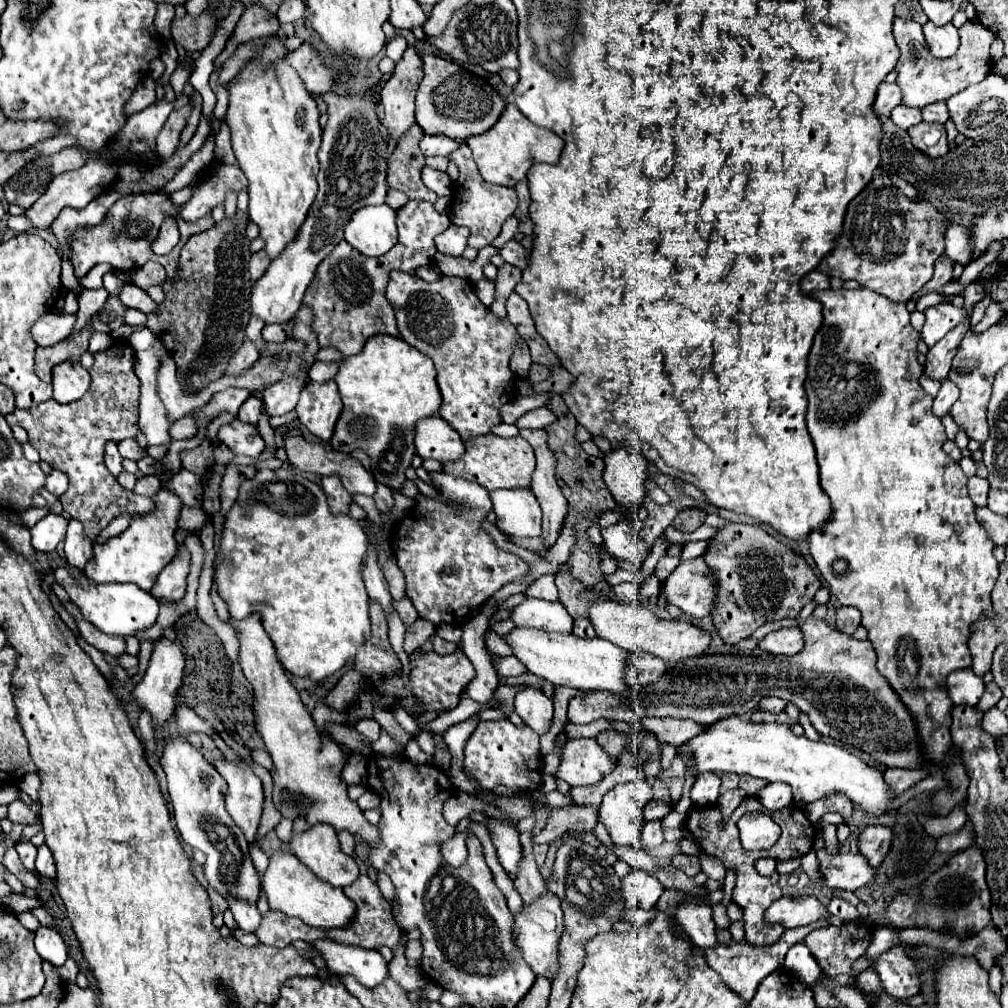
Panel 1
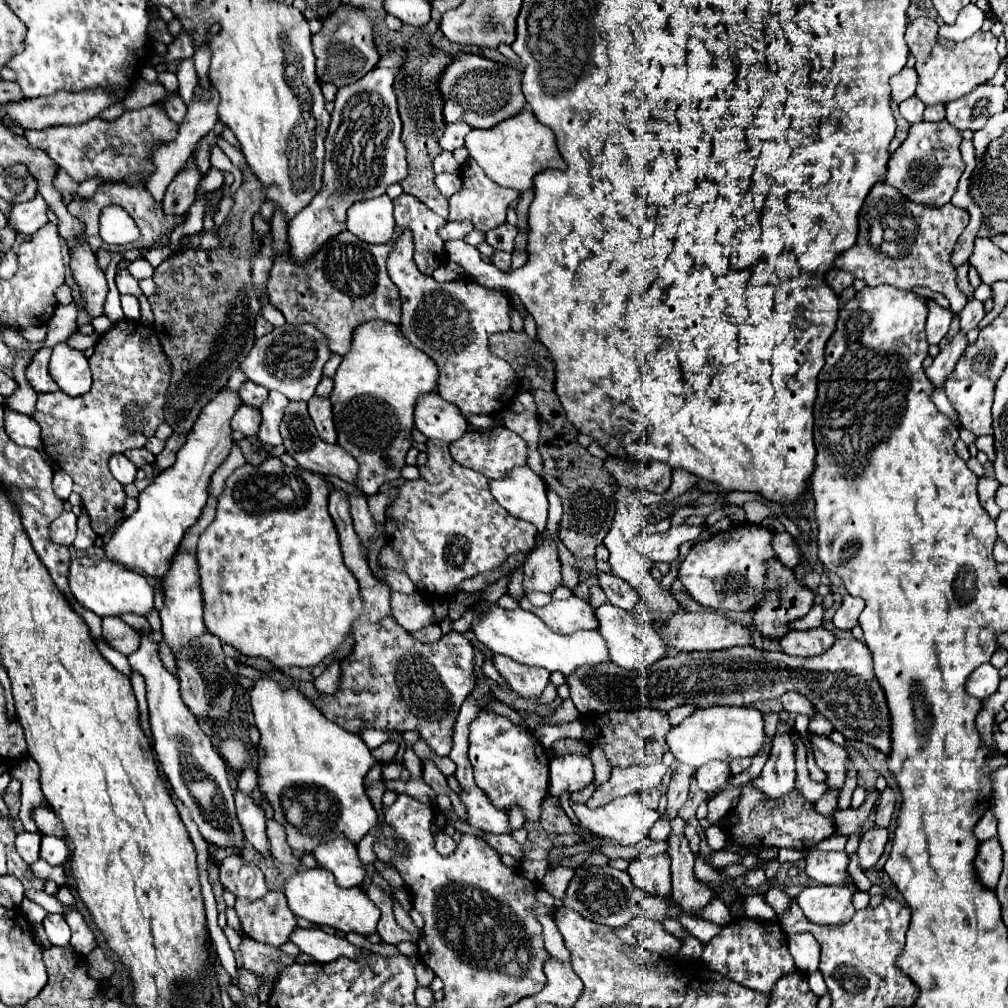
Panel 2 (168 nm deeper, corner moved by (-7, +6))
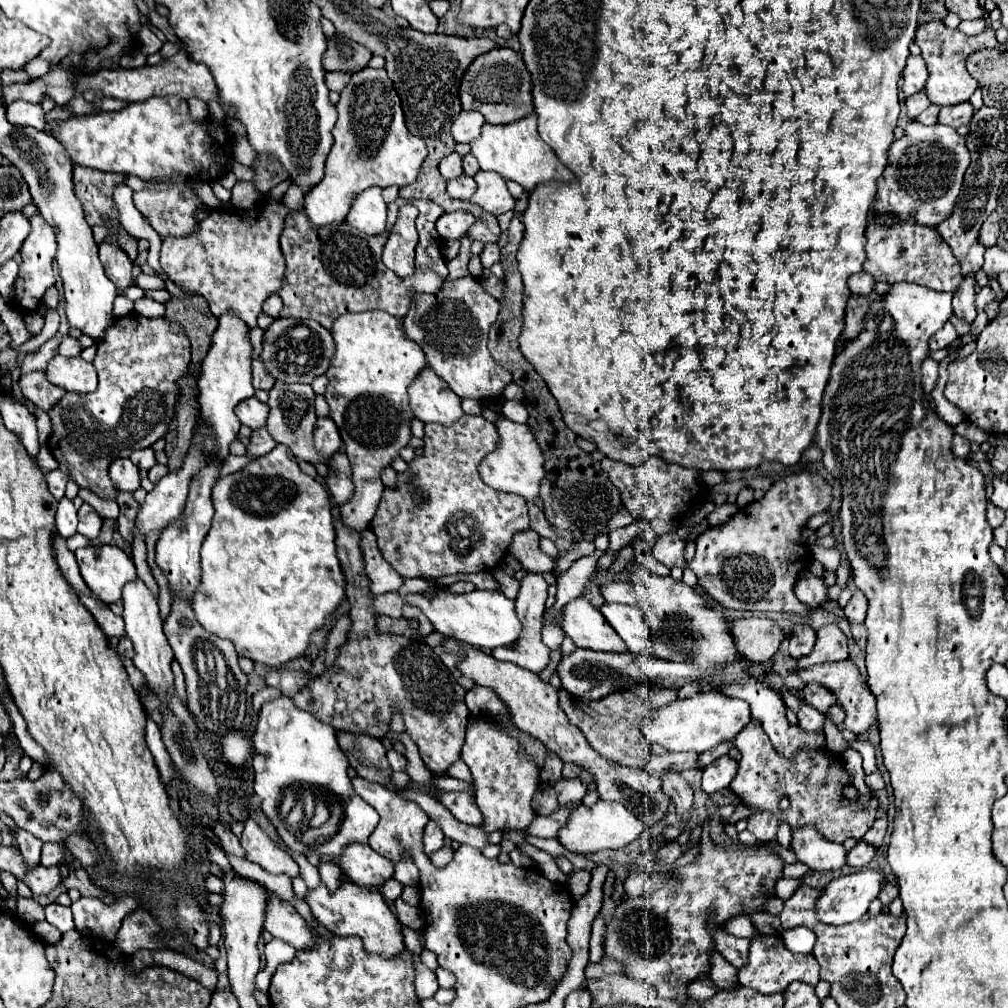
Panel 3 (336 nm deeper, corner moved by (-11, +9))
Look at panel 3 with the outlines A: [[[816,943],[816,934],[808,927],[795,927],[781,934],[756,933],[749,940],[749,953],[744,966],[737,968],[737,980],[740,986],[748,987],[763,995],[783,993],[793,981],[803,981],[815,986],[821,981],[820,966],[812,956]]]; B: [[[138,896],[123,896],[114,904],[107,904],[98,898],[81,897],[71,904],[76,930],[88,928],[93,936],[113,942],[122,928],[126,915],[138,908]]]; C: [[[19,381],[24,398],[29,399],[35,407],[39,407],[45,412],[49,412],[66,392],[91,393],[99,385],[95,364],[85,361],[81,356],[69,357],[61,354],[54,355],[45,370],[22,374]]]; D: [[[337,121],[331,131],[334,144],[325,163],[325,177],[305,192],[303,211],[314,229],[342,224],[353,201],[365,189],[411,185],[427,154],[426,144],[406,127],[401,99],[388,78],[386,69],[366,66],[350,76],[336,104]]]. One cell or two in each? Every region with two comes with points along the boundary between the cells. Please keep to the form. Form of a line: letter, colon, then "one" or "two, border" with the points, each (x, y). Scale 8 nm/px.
A: two, border (781, 934), (783, 944), (789, 950), (797, 953), (811, 954)
B: one
C: two, border (45, 370), (46, 377), (53, 384), (57, 384), (67, 391)
D: one

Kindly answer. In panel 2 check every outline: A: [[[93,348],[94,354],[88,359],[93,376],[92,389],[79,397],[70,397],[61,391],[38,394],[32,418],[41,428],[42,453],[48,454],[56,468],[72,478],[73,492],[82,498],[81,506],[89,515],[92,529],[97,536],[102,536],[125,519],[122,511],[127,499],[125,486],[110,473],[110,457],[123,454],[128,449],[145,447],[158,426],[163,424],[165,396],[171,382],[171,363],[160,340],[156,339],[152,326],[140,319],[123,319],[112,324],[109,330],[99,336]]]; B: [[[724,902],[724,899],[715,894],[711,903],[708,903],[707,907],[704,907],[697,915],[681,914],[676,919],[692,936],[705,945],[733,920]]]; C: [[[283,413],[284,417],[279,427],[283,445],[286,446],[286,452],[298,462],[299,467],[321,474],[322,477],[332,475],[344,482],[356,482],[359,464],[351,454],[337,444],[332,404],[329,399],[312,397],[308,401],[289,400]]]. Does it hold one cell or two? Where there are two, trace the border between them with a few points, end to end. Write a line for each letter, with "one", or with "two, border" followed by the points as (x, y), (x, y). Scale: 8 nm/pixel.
A: one
B: two, border (697, 914), (702, 919), (723, 927)
C: two, border (307, 401), (307, 411), (319, 437), (328, 443), (336, 443)

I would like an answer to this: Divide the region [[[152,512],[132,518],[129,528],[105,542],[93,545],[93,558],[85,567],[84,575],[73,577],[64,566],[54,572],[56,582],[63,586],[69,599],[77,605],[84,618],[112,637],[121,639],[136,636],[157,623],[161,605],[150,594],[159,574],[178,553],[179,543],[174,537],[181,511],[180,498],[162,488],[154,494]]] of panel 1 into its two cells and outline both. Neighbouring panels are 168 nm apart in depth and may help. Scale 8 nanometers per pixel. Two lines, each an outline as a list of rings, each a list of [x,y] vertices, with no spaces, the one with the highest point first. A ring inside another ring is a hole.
[[[162,488],[154,494],[155,506],[152,512],[132,518],[129,528],[105,542],[93,545],[93,558],[85,567],[84,576],[98,585],[112,583],[130,583],[137,585],[145,592],[151,592],[157,583],[159,574],[178,553],[179,543],[174,537],[177,531],[177,520],[181,511],[180,498]]]
[[[59,566],[54,572],[56,582],[63,586],[69,599],[84,614],[84,618],[108,636],[121,637],[121,639],[136,636],[137,633],[151,629],[160,617],[161,605],[157,598],[150,592],[141,590],[137,585],[130,583],[98,585],[84,575],[73,577],[64,566]]]

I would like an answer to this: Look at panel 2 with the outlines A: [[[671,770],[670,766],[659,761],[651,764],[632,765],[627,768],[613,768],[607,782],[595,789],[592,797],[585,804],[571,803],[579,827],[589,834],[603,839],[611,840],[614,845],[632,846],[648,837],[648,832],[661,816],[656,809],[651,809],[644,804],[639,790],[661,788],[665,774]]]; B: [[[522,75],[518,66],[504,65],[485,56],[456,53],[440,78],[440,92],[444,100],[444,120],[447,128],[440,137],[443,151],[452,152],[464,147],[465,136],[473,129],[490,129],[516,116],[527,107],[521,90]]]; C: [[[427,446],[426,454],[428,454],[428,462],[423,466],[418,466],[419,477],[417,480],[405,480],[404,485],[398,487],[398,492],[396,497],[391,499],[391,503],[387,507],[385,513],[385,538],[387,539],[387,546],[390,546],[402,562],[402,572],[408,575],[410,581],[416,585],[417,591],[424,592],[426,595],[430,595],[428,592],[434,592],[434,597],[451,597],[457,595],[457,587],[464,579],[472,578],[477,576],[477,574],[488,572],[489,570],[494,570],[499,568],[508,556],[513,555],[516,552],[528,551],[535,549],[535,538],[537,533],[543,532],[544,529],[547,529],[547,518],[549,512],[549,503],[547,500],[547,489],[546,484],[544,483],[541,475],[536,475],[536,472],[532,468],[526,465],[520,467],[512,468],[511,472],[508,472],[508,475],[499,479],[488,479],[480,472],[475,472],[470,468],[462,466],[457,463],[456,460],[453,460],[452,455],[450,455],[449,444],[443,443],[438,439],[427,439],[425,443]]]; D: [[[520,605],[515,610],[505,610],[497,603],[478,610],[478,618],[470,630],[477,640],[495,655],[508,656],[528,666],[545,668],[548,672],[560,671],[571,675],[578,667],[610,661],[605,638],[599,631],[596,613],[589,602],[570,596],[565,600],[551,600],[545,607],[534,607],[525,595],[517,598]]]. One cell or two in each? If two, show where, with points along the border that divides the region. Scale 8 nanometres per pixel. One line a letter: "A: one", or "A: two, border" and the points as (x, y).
A: two, border (638, 793), (633, 792), (620, 795), (592, 808), (588, 807), (586, 803)
B: two, border (447, 123), (461, 120), (465, 121), (472, 129)
C: two, border (489, 479), (488, 486), (491, 495), (513, 515), (530, 522), (538, 532)
D: two, border (519, 607), (532, 611), (551, 629), (561, 634), (570, 634), (580, 629), (598, 631)

